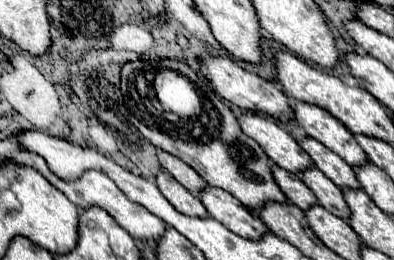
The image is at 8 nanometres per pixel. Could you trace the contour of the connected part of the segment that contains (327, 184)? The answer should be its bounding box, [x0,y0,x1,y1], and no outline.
[300,166,350,220]

